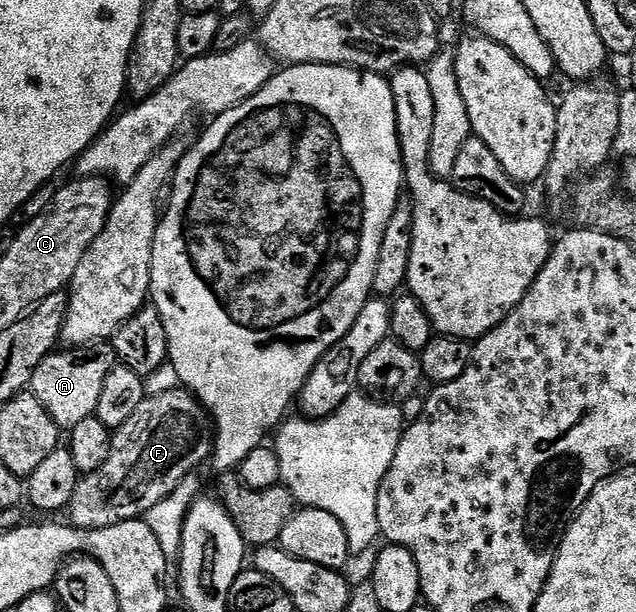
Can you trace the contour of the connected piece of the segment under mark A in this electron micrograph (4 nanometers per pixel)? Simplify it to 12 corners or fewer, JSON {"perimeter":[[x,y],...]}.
{"perimeter":[[111,342],[57,349],[30,394],[60,428],[95,415]]}

